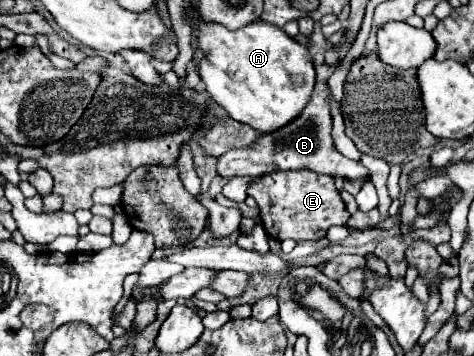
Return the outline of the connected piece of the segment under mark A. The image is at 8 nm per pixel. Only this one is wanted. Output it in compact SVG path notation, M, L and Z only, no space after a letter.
M258 20L230 32L220 24L200 22L198 48L208 52L200 64L200 78L212 100L236 122L252 126L258 134L276 132L296 120L312 98L316 70L308 48L274 24Z

